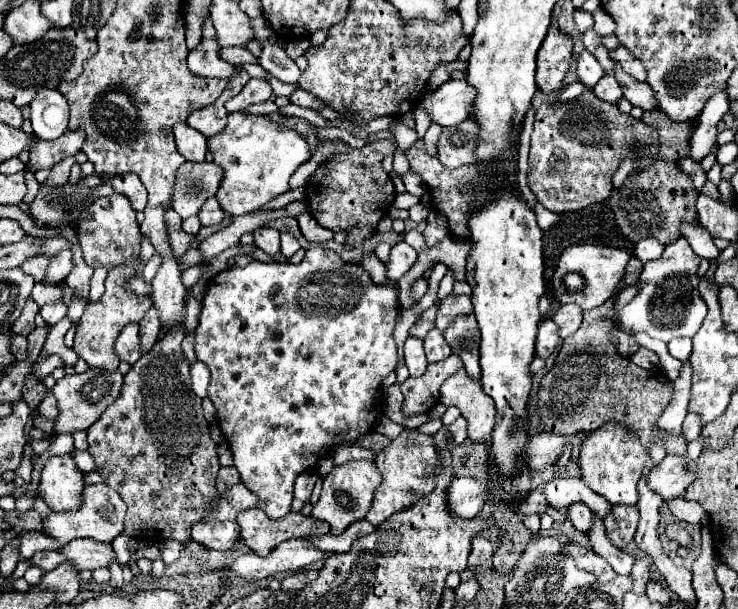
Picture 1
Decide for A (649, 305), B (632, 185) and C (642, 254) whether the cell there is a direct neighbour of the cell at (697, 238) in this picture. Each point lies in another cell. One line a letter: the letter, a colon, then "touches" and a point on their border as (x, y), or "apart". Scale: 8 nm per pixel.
A: touches (691, 248)
B: touches (687, 224)
C: apart

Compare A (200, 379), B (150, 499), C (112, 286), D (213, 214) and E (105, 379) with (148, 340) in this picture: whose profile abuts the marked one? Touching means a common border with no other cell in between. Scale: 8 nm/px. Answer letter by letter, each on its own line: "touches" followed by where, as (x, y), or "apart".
A: apart
B: touches (155, 342)
C: touches (145, 314)
D: apart
E: apart

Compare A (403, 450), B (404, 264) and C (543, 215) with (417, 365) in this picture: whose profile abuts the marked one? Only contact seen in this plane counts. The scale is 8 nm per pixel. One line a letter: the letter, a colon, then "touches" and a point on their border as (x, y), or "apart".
A: apart
B: apart
C: apart

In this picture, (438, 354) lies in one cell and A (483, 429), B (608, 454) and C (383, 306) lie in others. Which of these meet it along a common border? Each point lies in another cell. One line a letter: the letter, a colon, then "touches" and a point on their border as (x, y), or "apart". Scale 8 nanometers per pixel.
A: apart
B: apart
C: apart

